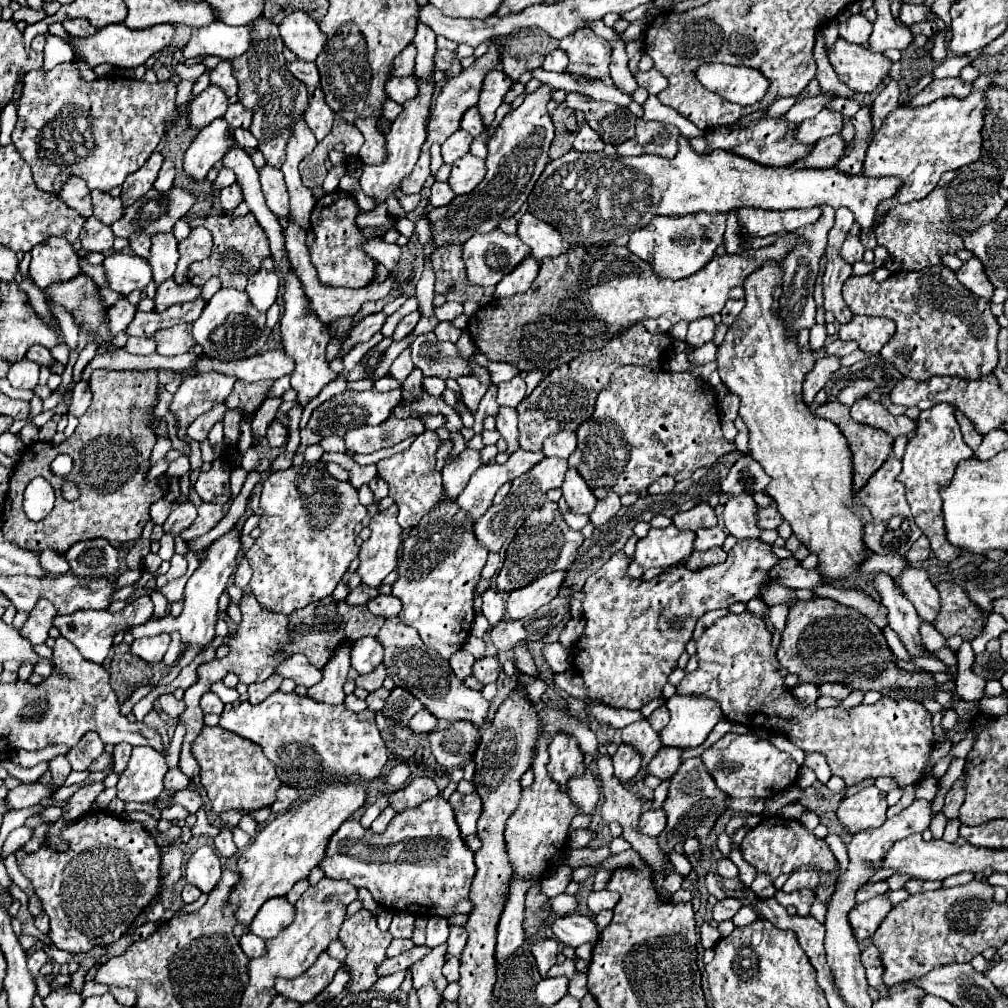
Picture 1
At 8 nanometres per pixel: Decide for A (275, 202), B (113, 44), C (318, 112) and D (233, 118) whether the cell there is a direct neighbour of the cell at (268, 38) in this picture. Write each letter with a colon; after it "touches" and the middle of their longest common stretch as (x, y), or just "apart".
A: touches (273, 166)
B: apart
C: touches (308, 104)
D: touches (250, 112)

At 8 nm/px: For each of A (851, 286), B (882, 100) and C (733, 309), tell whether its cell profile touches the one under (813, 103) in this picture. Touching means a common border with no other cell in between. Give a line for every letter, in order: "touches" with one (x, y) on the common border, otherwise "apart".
A: apart
B: apart
C: apart

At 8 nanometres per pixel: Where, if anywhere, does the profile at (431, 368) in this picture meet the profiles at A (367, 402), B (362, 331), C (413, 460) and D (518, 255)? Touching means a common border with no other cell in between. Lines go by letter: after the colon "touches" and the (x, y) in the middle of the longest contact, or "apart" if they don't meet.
A: apart
B: apart
C: apart
D: apart

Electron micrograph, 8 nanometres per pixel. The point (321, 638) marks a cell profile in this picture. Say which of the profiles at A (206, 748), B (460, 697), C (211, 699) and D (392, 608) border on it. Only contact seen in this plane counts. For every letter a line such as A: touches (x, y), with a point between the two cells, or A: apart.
A: touches (192, 753)
B: touches (380, 627)
C: touches (198, 703)
D: touches (374, 613)

